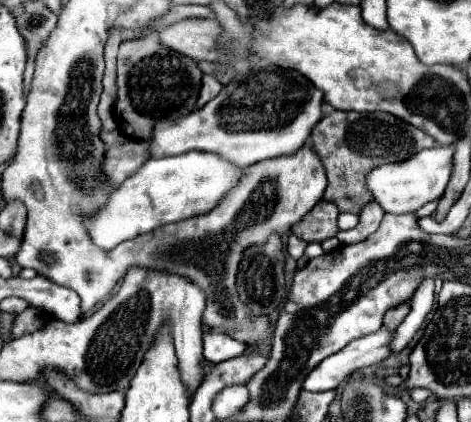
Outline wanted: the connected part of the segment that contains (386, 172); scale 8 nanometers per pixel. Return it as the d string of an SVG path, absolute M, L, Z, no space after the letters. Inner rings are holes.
M433 147L433 149L423 149L421 153L399 163L377 165L367 173L365 185L385 213L399 215L399 213L417 211L425 203L435 201L443 195L451 175L451 153L453 153L451 147Z

